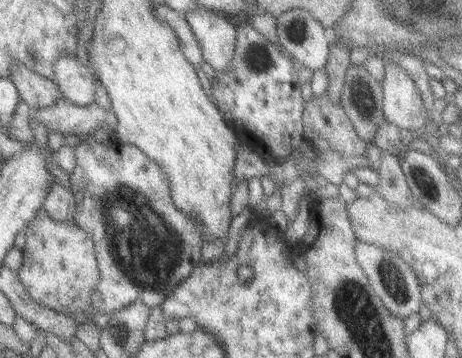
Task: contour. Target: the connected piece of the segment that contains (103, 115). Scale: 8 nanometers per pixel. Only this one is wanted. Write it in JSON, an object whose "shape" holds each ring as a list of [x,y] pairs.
{"shape":[[[56,99],[50,106],[36,109],[29,119],[42,122],[47,132],[59,132],[64,135],[91,134],[101,124],[107,124],[112,132],[116,124],[110,108],[102,110],[93,103],[76,106],[62,99]]]}

